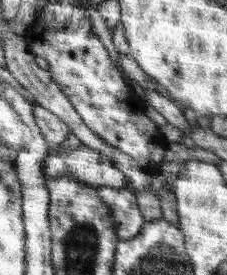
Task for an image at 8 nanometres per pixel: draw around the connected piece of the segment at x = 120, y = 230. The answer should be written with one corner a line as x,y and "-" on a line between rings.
91,185
101,201
111,209
115,233
119,240
129,240
137,236
145,224
145,218
137,206
136,191
131,188
101,187

